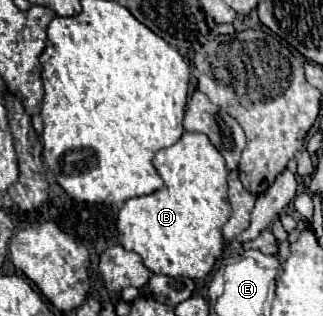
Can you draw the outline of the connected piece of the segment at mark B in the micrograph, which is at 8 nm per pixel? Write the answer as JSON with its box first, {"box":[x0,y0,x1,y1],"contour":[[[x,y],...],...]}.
{"box":[117,132,231,278],"contour":[[[185,132],[179,142],[169,148],[163,148],[155,154],[153,166],[157,168],[159,176],[163,178],[165,186],[159,192],[149,196],[131,198],[119,210],[117,230],[119,242],[125,250],[137,252],[143,258],[143,264],[153,274],[167,274],[167,276],[189,276],[189,278],[205,278],[217,258],[223,254],[223,236],[221,228],[231,216],[231,206],[227,202],[227,174],[225,160],[221,152],[209,142],[205,134],[199,132]]]}

